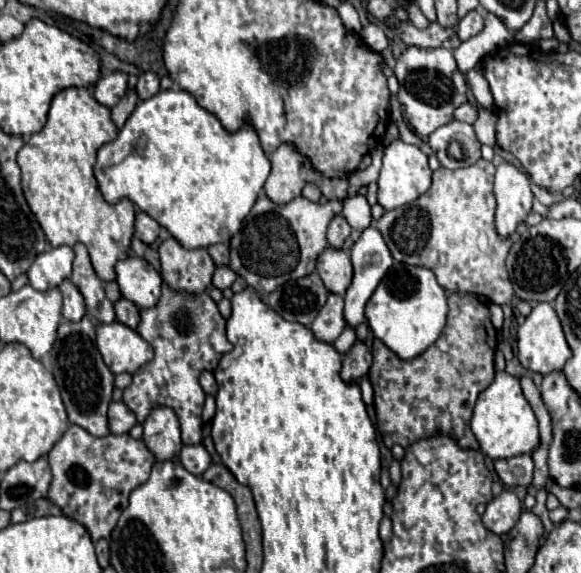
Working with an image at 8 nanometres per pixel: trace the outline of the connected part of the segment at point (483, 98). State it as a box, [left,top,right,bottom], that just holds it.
[466,69,494,109]

